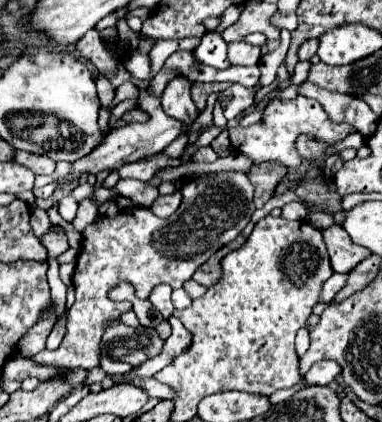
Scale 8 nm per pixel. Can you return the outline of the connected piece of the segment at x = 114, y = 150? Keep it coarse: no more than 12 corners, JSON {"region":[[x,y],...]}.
{"region":[[140,88],[150,120],[108,132],[58,182],[162,152],[184,132]]}

